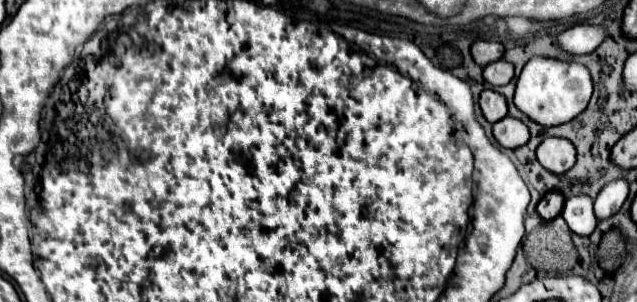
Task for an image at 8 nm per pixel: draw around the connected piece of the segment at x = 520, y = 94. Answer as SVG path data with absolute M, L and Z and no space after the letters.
M533 57L521 71L515 87L513 103L525 113L531 121L541 127L555 127L575 119L581 111L585 111L593 93L593 81L587 67L579 63L563 63L557 59Z

